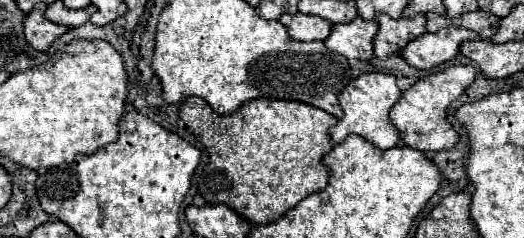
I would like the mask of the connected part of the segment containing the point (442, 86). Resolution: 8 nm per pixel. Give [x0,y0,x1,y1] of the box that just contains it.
[390,66,474,152]

